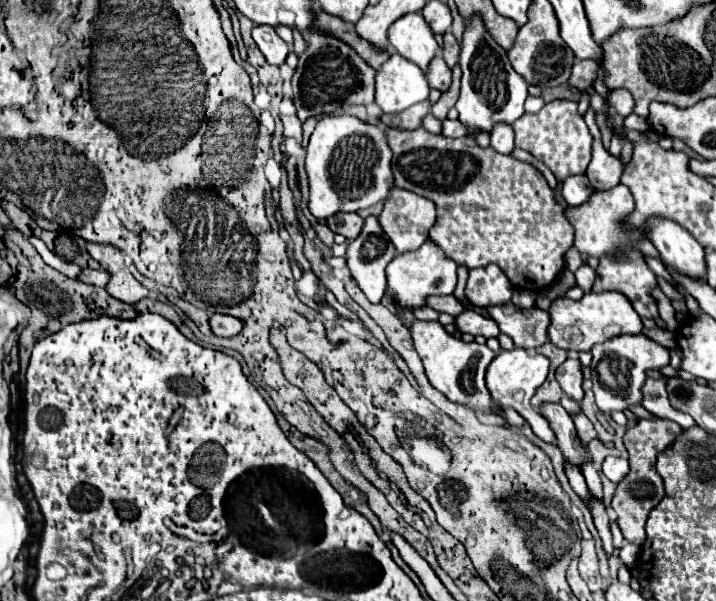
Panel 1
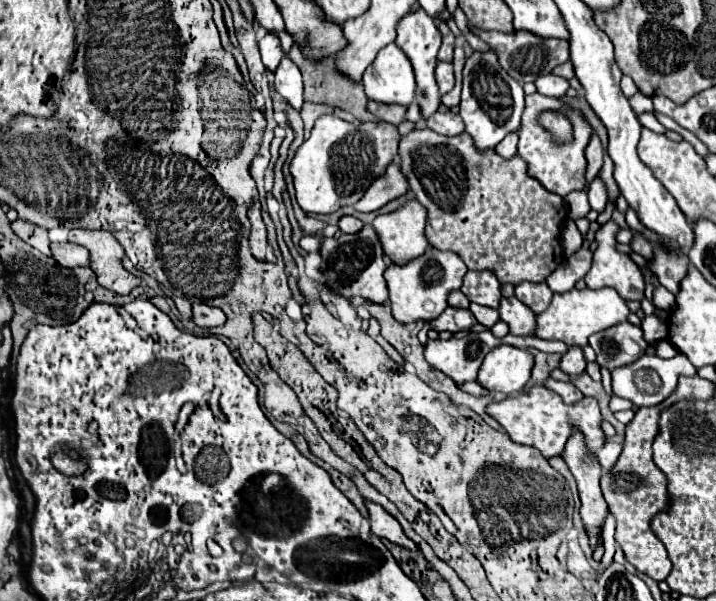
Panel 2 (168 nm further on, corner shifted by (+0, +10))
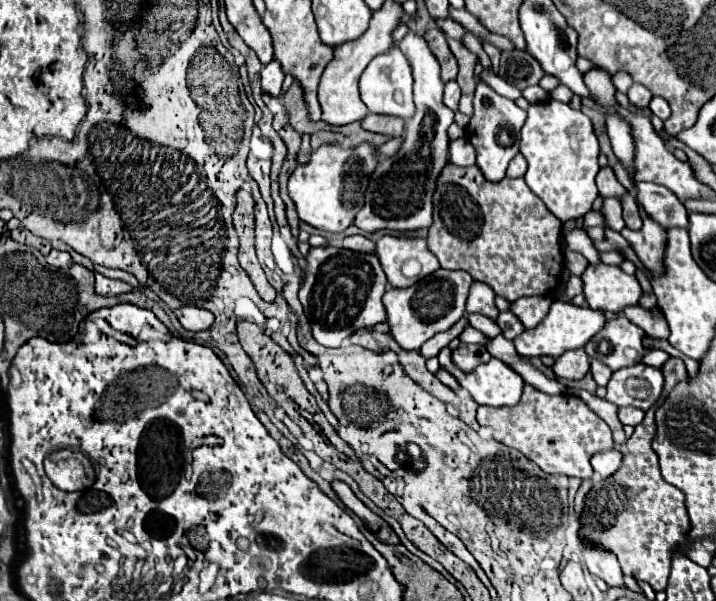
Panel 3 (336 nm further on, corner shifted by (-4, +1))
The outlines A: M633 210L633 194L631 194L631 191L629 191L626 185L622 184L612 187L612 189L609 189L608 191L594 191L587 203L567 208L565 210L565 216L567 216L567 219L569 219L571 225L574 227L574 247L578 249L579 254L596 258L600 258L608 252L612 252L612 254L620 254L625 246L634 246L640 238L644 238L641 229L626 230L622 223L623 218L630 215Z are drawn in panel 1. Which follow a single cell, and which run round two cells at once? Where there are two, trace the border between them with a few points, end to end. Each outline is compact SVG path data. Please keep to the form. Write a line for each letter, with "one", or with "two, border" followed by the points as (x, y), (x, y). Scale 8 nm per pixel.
A: one

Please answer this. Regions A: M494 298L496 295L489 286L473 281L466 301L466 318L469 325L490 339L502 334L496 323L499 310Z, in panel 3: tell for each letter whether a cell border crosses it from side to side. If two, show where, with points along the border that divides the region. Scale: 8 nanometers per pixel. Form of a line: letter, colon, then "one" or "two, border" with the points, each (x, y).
A: two, border (466, 315), (478, 312), (495, 319)

